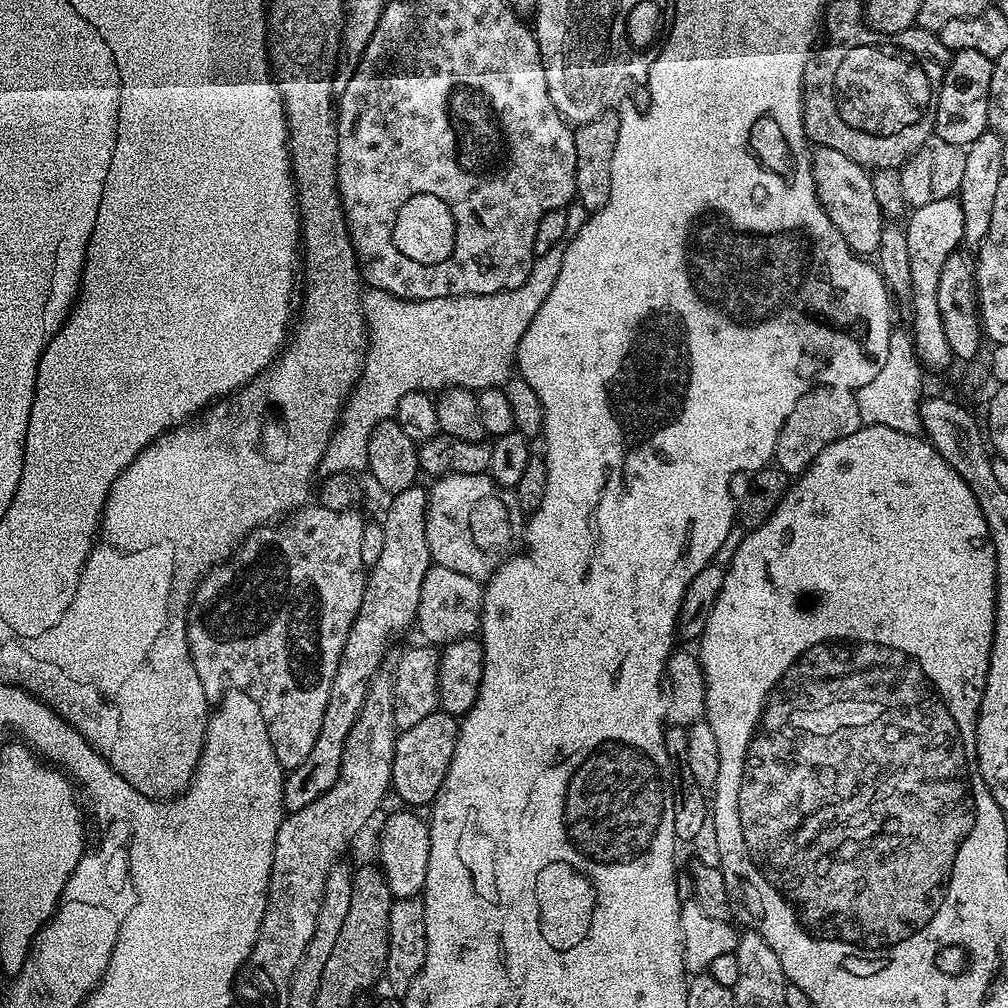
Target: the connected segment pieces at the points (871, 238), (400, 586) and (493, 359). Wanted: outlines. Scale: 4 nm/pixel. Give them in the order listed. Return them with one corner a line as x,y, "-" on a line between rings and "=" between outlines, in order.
816,146
811,149
810,155
814,161
812,177
816,197
824,205
830,222
834,222
834,226
840,229
842,238
851,246
853,252
864,258
871,257
878,250
886,223
886,217
878,206
878,198
872,196
872,176
864,165
840,156
838,150
=
413,486
401,493
393,495
388,501
388,513
382,517
386,539
382,545
382,554
378,554
378,562
371,565
366,576
364,597
362,606
354,620
354,626
350,628
350,634
346,638
346,646
342,648
342,658
338,662
338,674
334,674
334,686
330,686
330,702
326,702
326,714
322,722
322,730
318,734
318,742
314,742
314,750
310,750
310,758
302,762
302,766
291,769
284,777
284,807
288,812
302,810
302,806
310,806
340,776
340,763
344,753
344,743
348,737
348,731
352,728
358,716
358,710
362,710
362,702
368,693
368,687
372,677
381,671
380,663
388,652
388,643
395,636
400,636
408,627
416,624
416,611
421,597
422,582
426,578
428,569
433,566
430,546
426,542
426,514
428,512
428,488
=
557,246
537,255
532,262
530,278
514,290
482,294
481,296
447,296
429,300
404,300
392,292
383,292
373,287
372,292
365,291
362,296
368,321
368,350
364,358
362,379
349,399
342,419
337,427
332,443
324,452
324,461
320,472
325,477
348,472
364,472
367,469
367,446
373,430
384,420
395,417
398,402
411,392
439,393
446,388
499,388
508,383
514,372
516,351
522,342
522,336
534,322
534,314
546,302
558,274
562,271
564,248

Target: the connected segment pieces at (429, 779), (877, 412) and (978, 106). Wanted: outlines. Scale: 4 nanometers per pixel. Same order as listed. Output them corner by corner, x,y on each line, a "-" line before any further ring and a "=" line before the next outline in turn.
437,710
426,714
426,718
422,718
422,722
418,722
415,726
403,729
403,731
397,735
396,745
394,746
391,791
393,793
397,792
397,794
408,803
405,805
411,806
413,809
420,810
423,804
424,807
431,805
437,794
439,794
442,782
450,770
450,762
454,758
454,748
459,737
460,726
457,717
443,710
=
893,327
886,362
878,370
878,374
874,374
874,378
864,381
862,387
855,389
861,421
865,425
890,426
890,430
909,431
908,399
920,384
920,372
922,373
922,365
916,358
909,329
=
962,50
949,59
948,67
944,69
938,105
938,135
946,142
967,146
983,132
989,131
988,102
993,63
986,54
978,54
978,50

